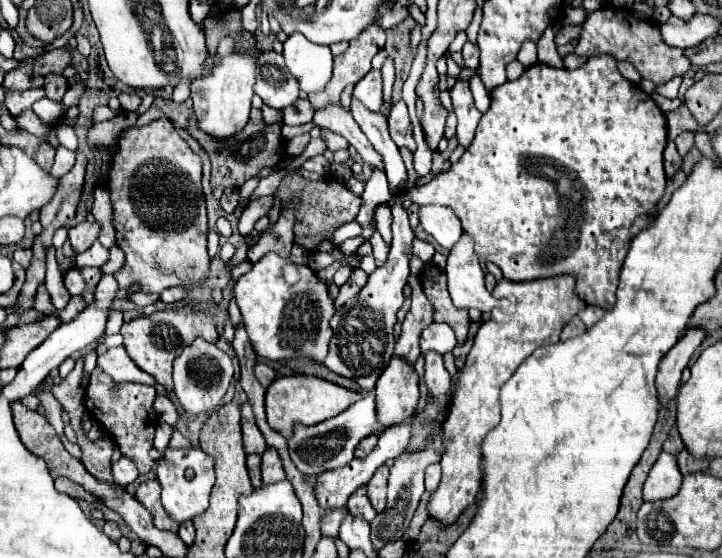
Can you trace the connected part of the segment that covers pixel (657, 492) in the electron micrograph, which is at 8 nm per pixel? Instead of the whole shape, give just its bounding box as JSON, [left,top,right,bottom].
[644,451,682,501]

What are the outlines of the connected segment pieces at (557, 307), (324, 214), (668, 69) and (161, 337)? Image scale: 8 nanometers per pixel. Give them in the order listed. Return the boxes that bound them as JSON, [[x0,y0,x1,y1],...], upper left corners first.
[[428,275,586,525],[276,173,362,251],[574,5,692,85],[122,307,216,389]]

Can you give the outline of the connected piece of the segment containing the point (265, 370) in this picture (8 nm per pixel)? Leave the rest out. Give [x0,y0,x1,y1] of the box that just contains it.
[256,363,278,387]

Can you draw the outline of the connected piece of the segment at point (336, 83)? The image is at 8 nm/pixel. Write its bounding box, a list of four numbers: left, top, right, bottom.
[308,25,386,111]

